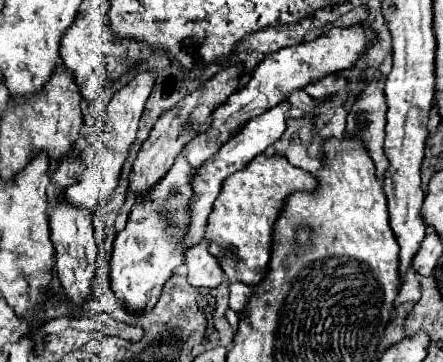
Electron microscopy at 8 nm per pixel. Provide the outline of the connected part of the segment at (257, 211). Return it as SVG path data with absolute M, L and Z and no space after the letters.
M261 153L245 165L245 169L225 179L217 201L213 203L213 211L209 213L205 239L209 243L209 251L219 261L229 281L257 285L263 279L271 257L273 225L283 209L281 203L285 203L285 197L293 191L313 191L315 187L317 179L311 173L293 167L277 153L271 157Z

